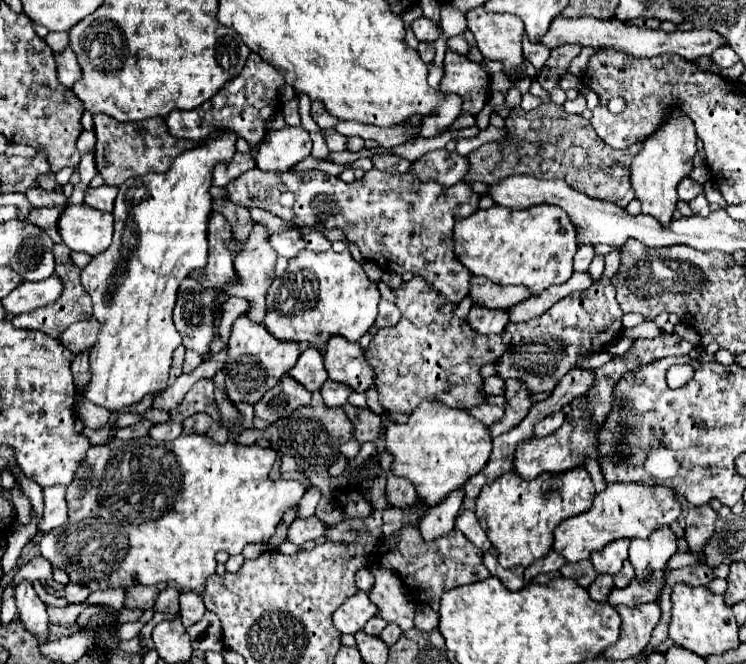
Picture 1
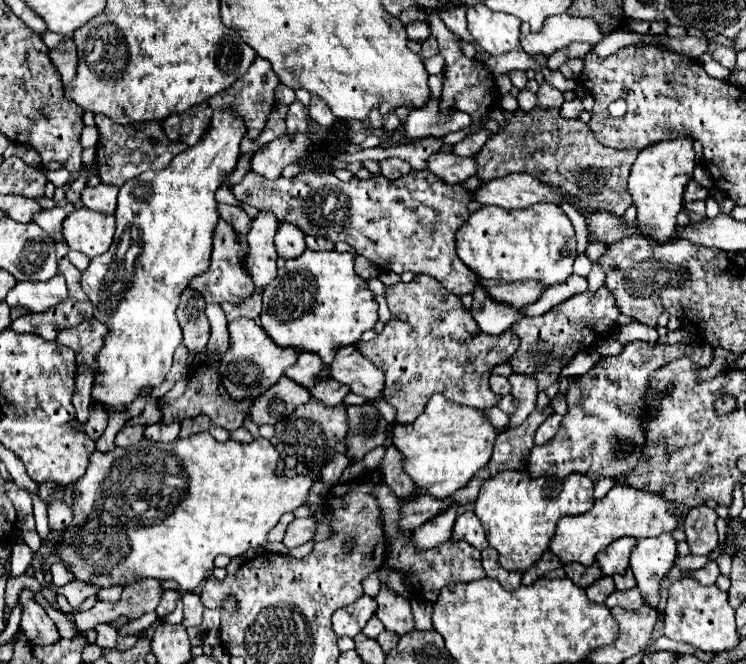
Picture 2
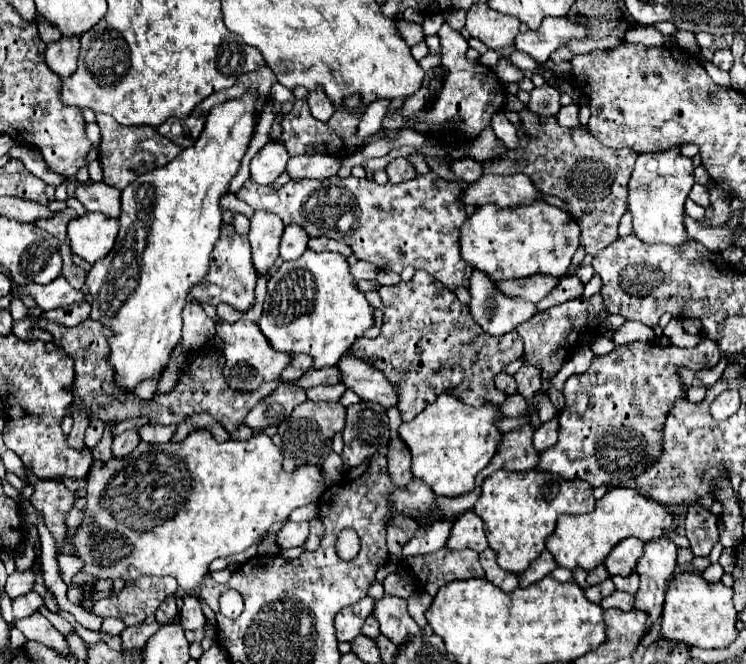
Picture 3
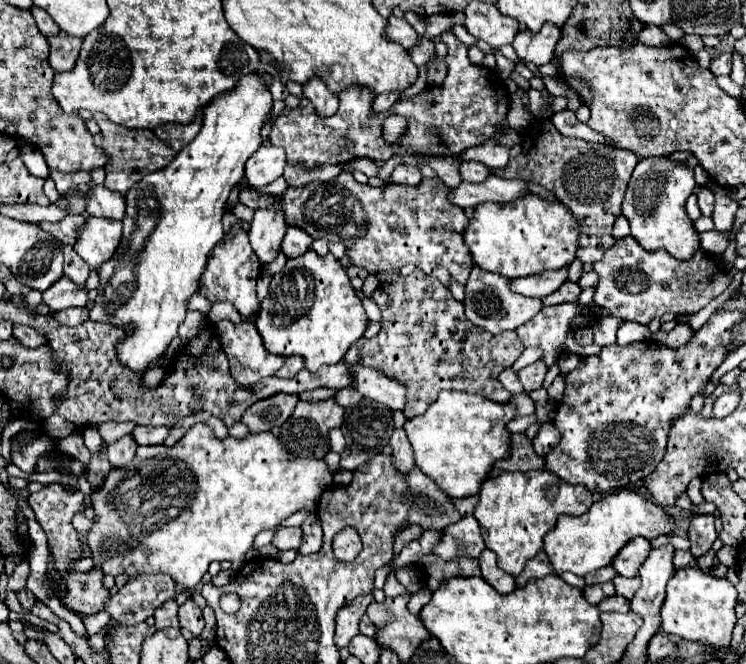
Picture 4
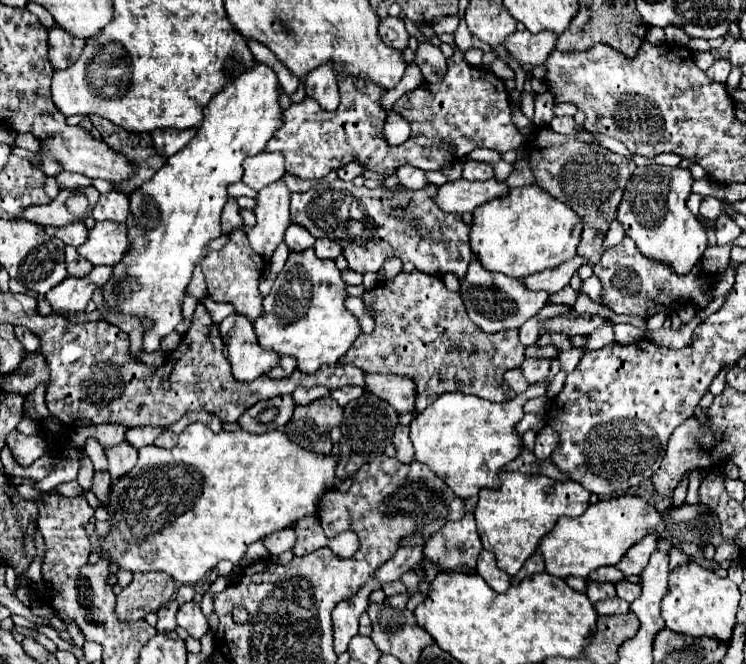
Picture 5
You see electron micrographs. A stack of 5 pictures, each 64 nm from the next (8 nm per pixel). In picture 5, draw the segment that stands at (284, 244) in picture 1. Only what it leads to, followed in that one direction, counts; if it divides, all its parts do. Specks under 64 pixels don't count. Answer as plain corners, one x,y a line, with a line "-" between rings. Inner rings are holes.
290,224
286,230
286,236
284,236
284,242
288,244
290,250
300,252
300,250
310,248
316,242
316,238
310,236
310,232
306,232
306,228
302,228
300,224

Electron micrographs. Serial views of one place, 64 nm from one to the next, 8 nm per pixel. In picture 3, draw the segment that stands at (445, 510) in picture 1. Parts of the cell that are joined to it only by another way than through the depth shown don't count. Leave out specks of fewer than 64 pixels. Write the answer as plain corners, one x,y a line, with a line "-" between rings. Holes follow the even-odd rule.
432,522
432,524
426,524
404,546
402,556
410,558
410,556
424,556
424,554
436,552
436,550
444,548
448,534
450,534
450,522

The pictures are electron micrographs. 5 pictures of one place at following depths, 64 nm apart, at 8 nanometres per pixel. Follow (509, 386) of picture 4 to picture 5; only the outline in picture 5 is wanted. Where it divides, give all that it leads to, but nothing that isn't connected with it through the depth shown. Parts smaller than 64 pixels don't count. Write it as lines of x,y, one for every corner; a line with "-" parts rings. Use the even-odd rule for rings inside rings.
510,370
510,372
506,372
506,382
510,384
510,388
512,388
516,394
524,392
524,390
530,386
520,370

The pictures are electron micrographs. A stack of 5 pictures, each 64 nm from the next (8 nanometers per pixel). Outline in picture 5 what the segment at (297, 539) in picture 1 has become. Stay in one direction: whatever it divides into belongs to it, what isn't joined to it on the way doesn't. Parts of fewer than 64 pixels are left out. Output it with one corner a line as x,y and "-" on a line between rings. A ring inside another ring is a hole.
286,528
282,532
274,532
274,534
266,536
266,538
262,538
262,544
266,546
266,550
270,554
274,554
274,556
278,556
278,554
282,554
286,550
292,550
294,542
296,542
294,528

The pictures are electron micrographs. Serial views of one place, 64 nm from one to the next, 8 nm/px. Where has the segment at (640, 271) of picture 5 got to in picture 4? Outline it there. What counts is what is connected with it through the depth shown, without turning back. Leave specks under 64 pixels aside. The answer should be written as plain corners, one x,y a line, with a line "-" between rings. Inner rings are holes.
632,236
616,240
604,258
594,264
594,272
600,276
594,302
608,308
614,316
636,320
638,324
648,324
666,312
672,312
674,316
696,314
730,284
730,278
706,252
698,252
694,260
678,264
678,260
666,256
666,252
642,250

